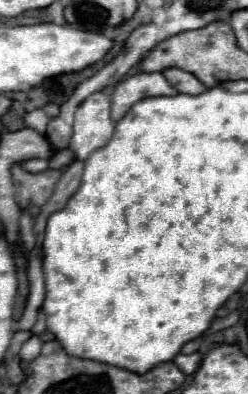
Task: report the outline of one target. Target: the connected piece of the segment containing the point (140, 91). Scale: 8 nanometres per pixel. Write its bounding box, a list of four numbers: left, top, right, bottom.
[111,73,177,121]

